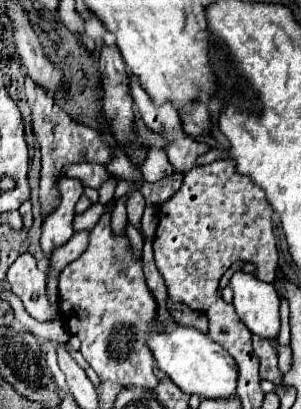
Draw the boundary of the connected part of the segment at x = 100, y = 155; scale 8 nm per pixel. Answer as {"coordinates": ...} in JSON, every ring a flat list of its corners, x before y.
{"coordinates":[[36,87,36,103,32,107,32,131,38,137,40,151,42,151,42,171,40,171,40,211,42,217,48,217,52,211,56,211,60,203,60,193,58,193,58,179,64,175,64,171,70,163,108,163,112,159,112,151,108,145,102,143,100,133,92,127,74,123,60,107,56,107,54,99,42,89]]}

